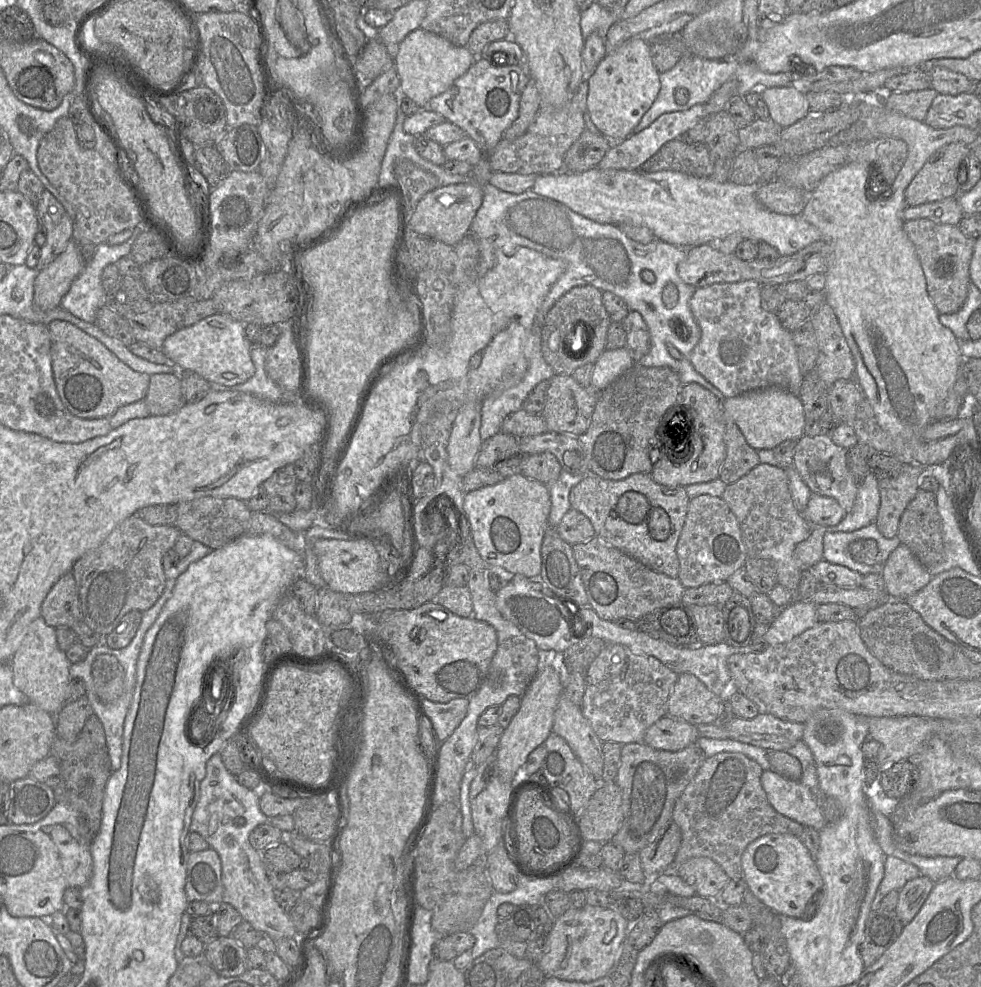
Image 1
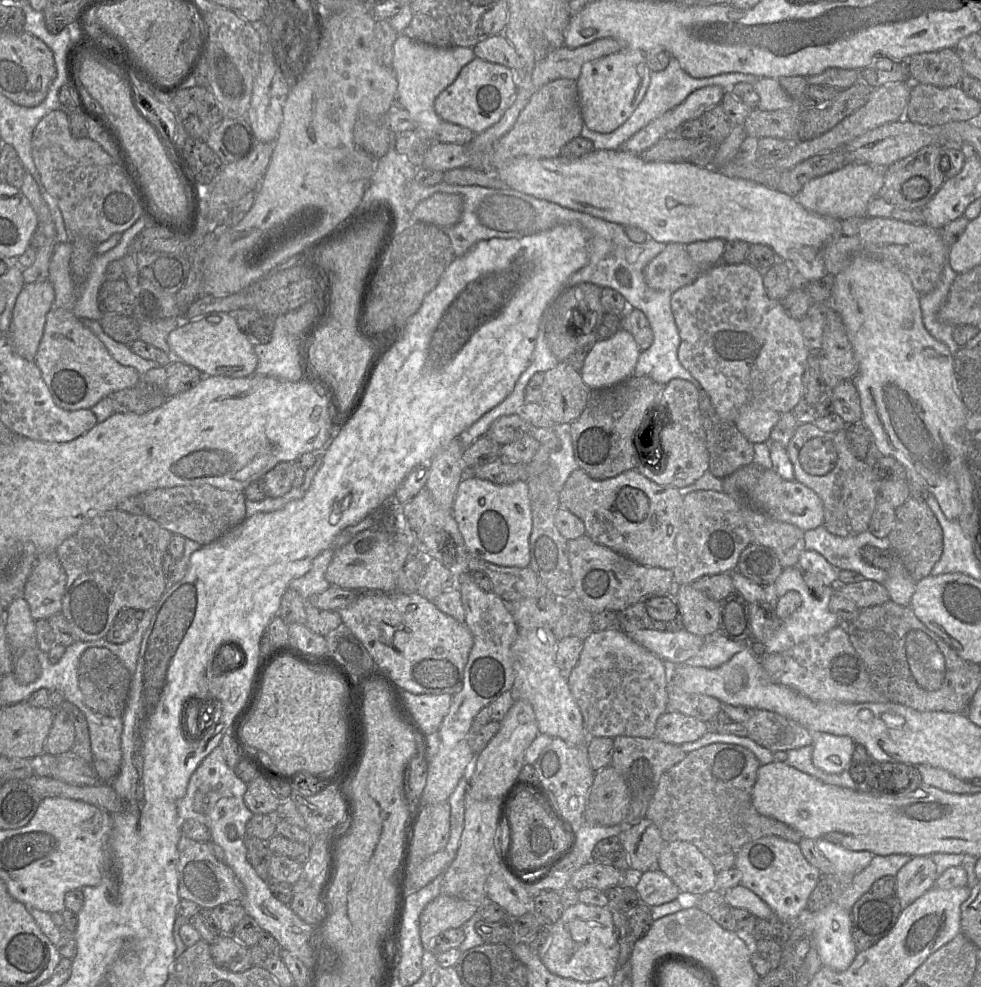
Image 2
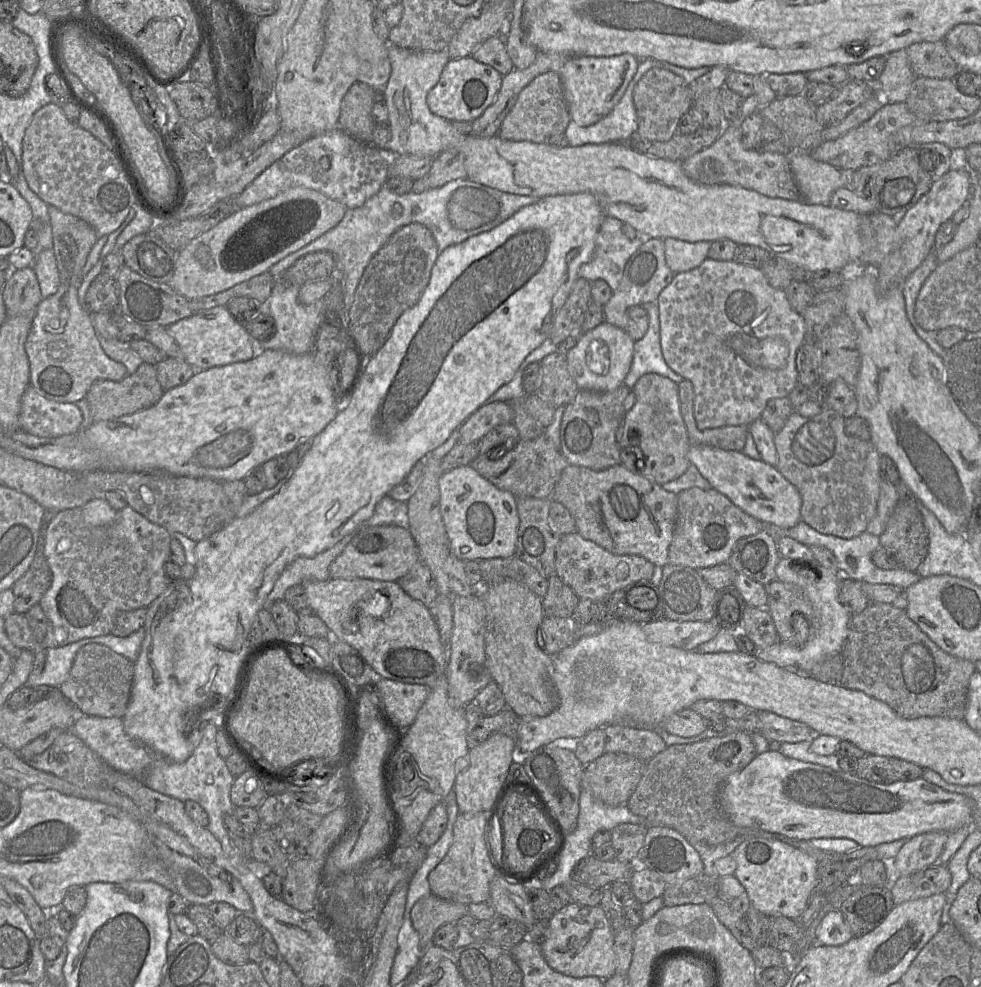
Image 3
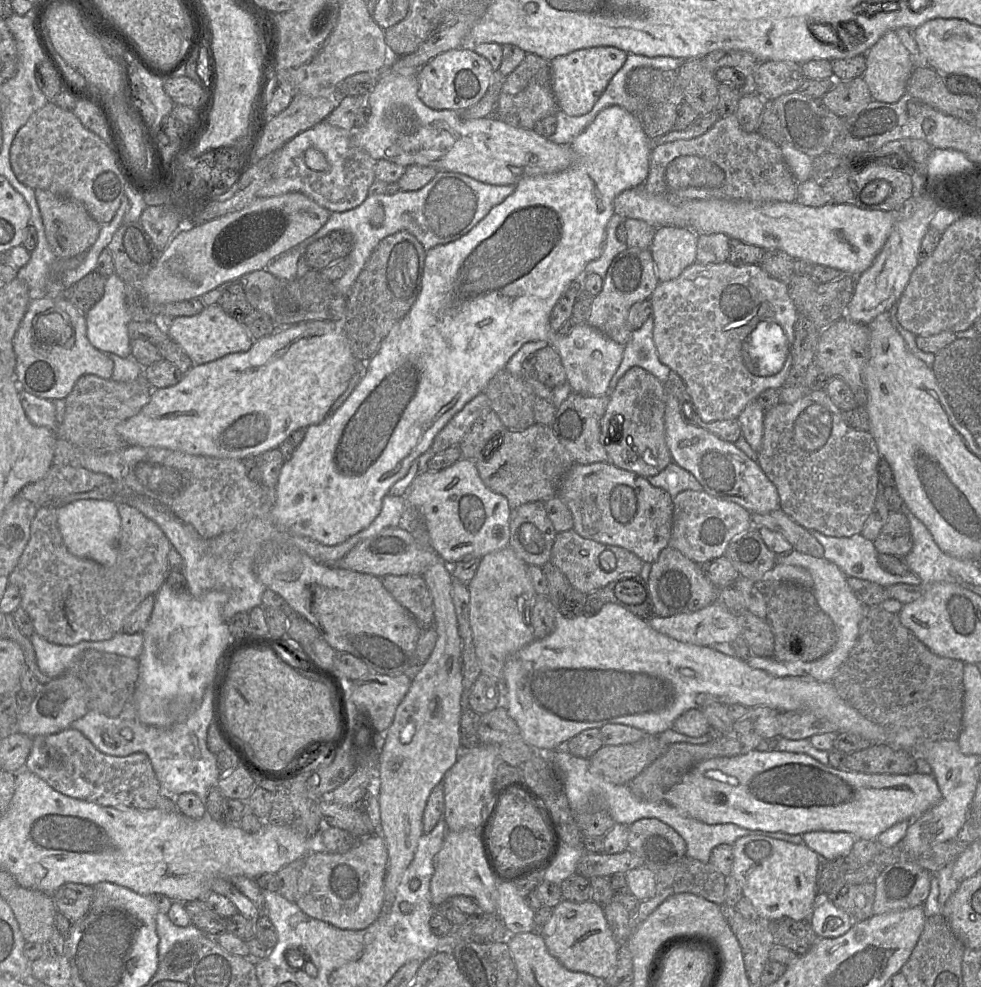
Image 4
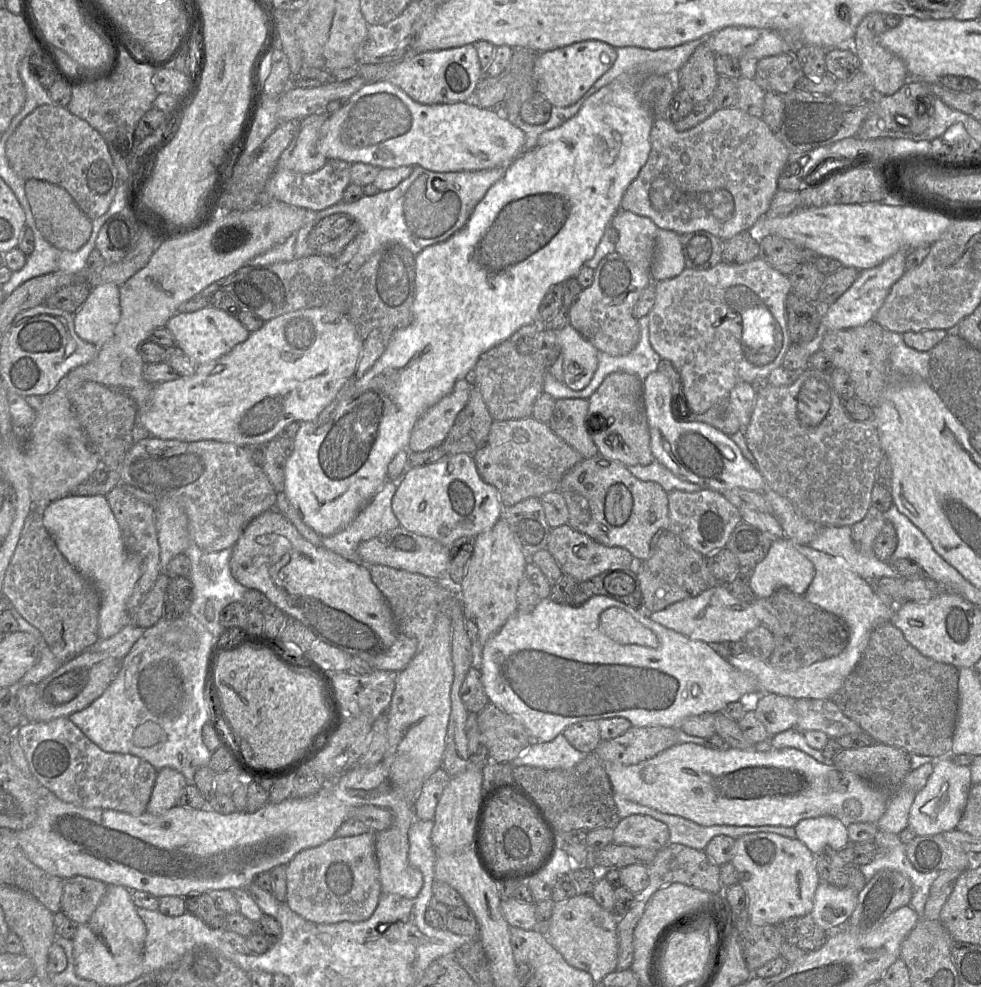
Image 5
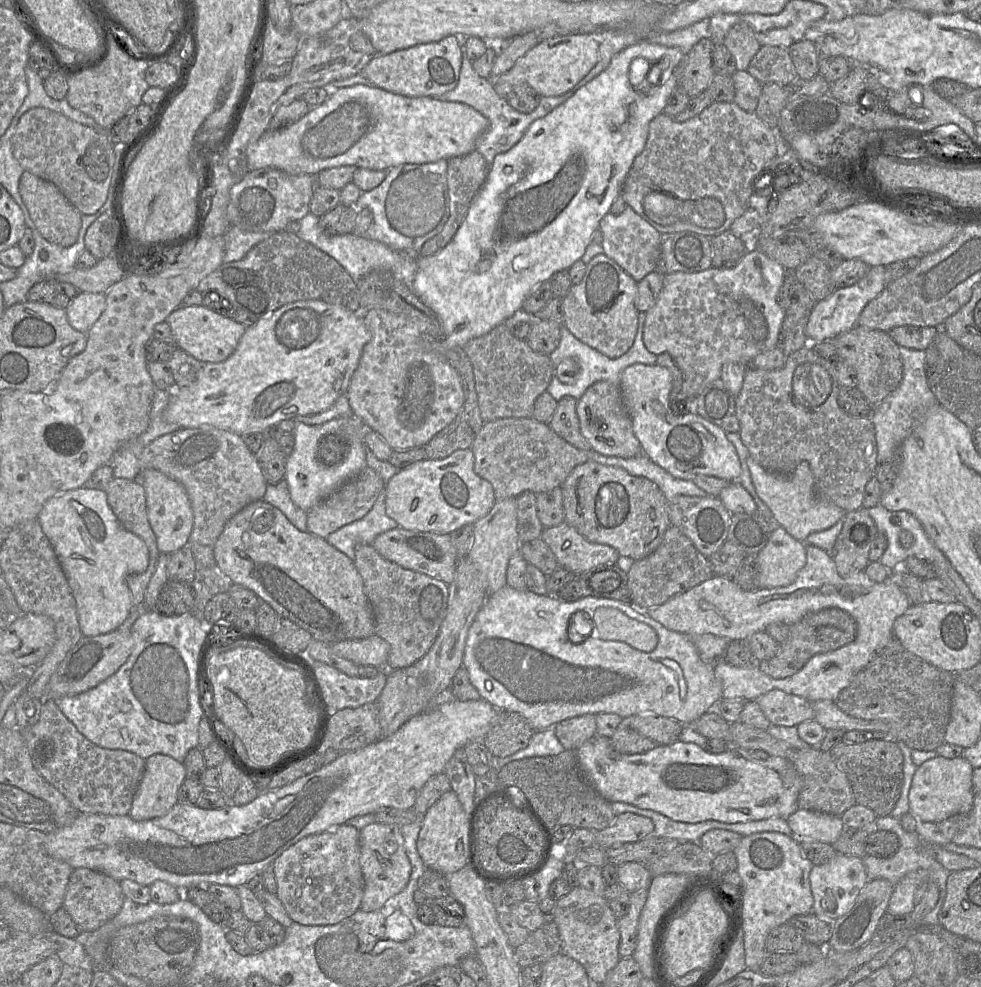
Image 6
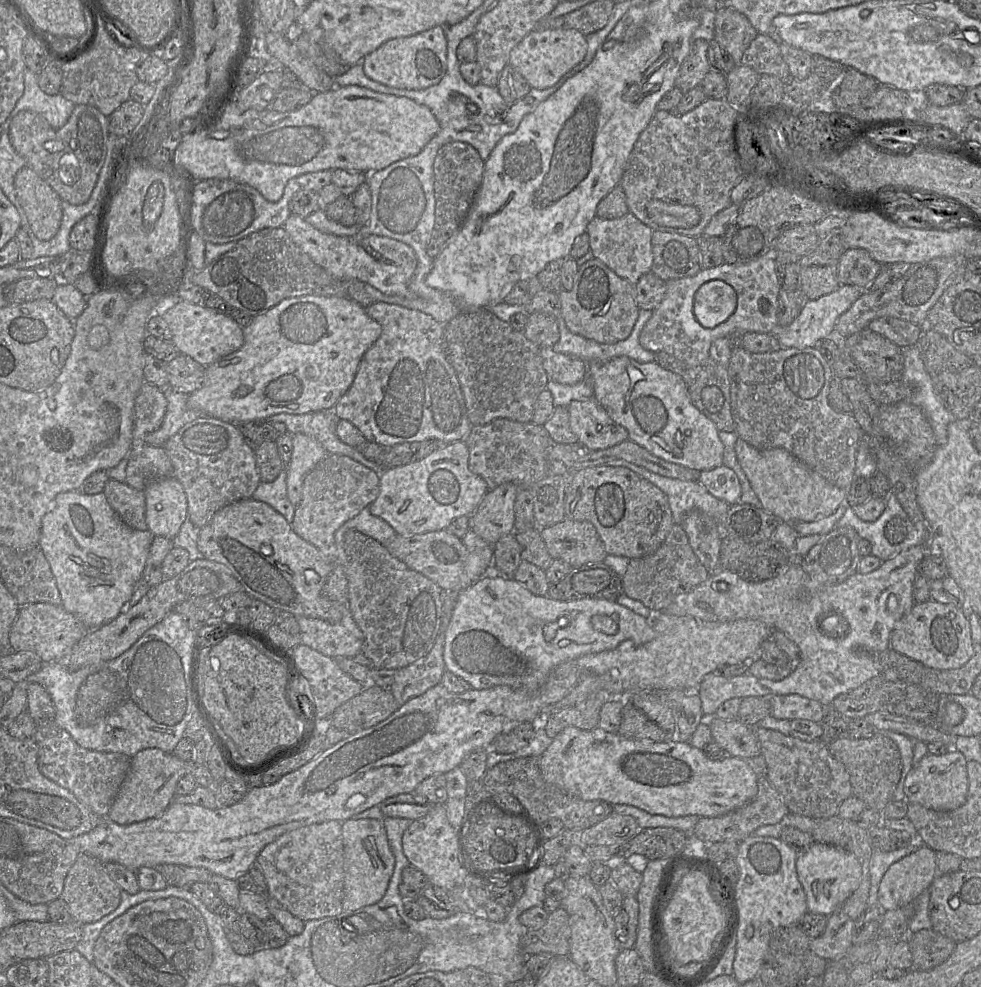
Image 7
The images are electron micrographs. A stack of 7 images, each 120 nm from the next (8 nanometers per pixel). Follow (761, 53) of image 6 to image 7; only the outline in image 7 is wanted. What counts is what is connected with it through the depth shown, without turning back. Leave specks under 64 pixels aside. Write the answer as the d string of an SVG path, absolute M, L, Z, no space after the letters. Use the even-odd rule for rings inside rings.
M759 34L744 52L740 63L756 71L759 75L772 75L780 80L788 80L789 68L780 51L780 41L775 35Z

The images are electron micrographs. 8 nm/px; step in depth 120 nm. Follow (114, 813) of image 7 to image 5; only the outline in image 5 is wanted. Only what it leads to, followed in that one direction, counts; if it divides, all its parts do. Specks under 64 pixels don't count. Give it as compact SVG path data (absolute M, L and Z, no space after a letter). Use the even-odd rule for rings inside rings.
M167 767L159 770L146 812L162 814L177 806L186 785L186 779L180 772Z

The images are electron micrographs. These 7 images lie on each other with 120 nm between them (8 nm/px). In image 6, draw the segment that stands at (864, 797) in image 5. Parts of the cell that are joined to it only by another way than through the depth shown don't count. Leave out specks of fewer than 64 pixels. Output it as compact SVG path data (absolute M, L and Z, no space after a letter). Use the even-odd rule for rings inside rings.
M595 734L575 750L580 768L596 791L609 802L623 802L658 812L672 820L699 823L715 820L740 823L779 817L787 819L799 809L798 797L803 779L794 765L785 758L770 756L768 760L753 758L750 751L729 745L724 753L712 754L695 743L680 740L641 754L616 752L610 739Z

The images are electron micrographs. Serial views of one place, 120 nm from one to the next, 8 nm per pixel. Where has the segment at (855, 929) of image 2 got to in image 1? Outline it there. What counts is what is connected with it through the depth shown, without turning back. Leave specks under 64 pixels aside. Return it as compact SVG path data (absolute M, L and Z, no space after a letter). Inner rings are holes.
M872 910L869 914L859 954L864 967L875 963L898 939L904 928L895 911Z

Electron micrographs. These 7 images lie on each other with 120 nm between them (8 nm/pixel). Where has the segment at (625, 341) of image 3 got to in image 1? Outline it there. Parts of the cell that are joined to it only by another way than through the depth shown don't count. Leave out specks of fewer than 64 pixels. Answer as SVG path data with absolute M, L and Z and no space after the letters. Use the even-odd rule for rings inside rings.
M627 347L605 350L594 363L591 384L597 390L605 389L621 373L635 364Z

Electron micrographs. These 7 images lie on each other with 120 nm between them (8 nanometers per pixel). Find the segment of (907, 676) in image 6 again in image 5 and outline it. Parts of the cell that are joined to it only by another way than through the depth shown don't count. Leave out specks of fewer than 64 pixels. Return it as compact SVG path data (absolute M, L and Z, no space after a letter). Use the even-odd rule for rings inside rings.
M888 621L873 630L860 661L832 701L875 742L939 759L948 756L952 747L958 679L958 668L923 656Z

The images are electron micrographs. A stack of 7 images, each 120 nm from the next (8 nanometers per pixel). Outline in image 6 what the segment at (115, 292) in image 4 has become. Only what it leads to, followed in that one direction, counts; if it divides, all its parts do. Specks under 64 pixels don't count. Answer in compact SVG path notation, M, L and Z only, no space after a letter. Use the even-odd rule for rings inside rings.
M78 292L65 311L70 326L87 334L104 311L105 306L104 293Z

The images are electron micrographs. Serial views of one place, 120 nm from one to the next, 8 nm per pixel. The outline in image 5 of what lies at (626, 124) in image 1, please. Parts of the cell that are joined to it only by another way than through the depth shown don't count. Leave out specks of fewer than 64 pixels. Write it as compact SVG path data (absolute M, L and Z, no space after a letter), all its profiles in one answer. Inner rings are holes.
M587 40L539 53L533 67L536 94L543 96L552 106L567 107L579 101L594 83L611 67L617 57L617 49L605 42Z

